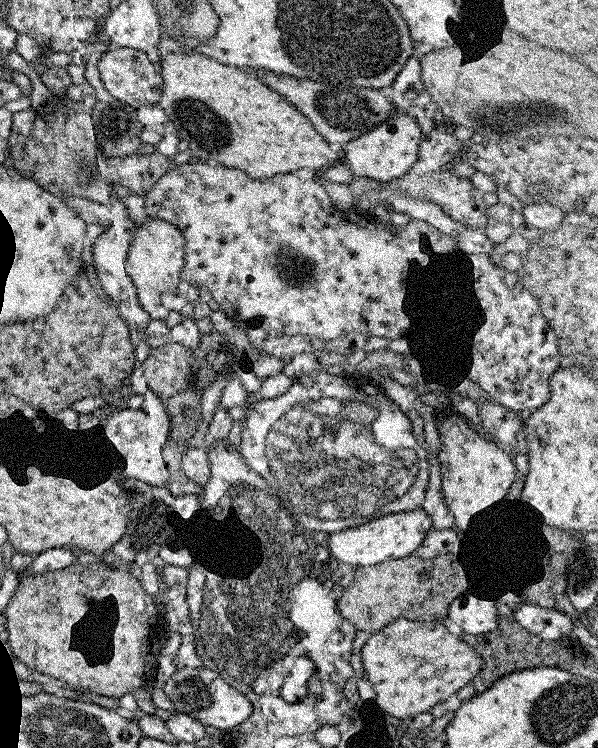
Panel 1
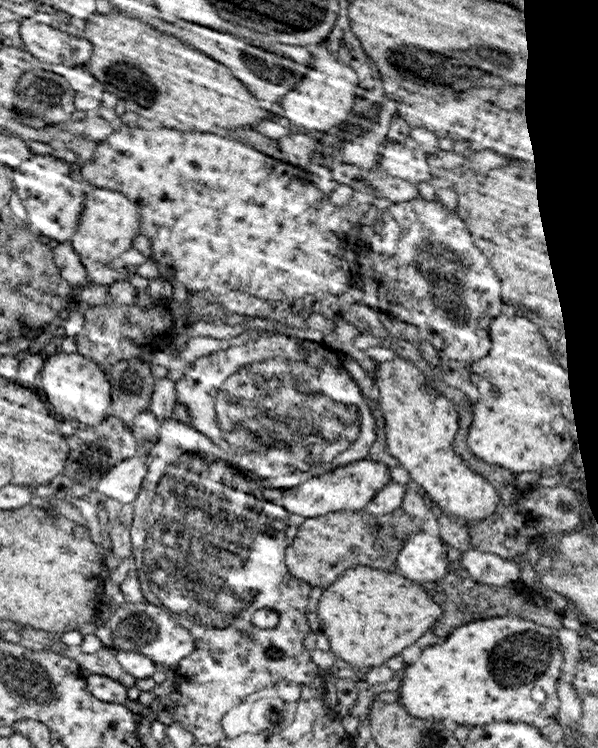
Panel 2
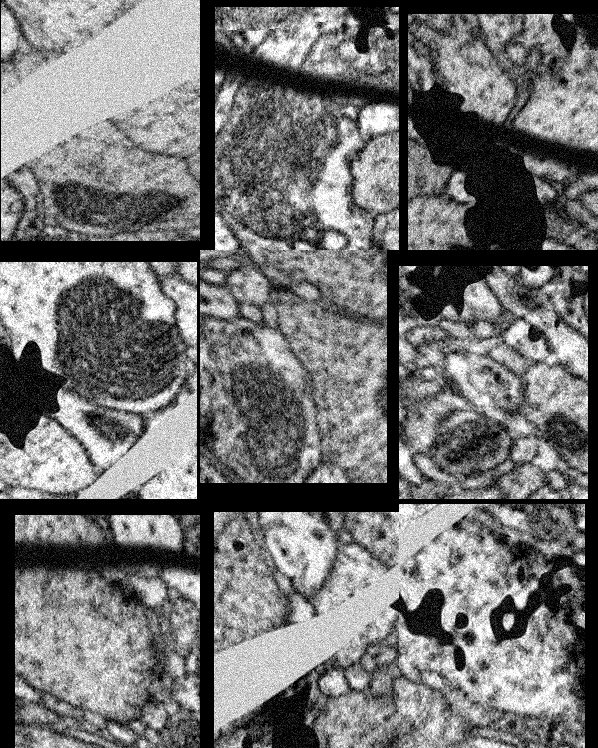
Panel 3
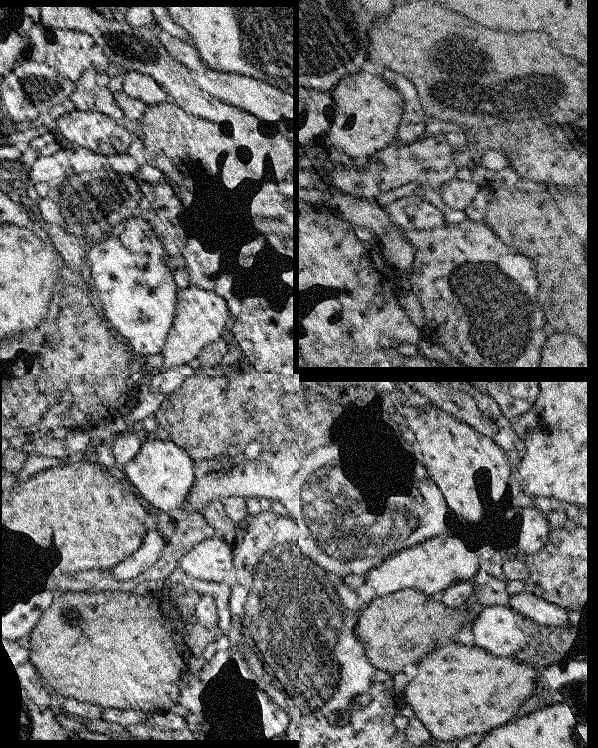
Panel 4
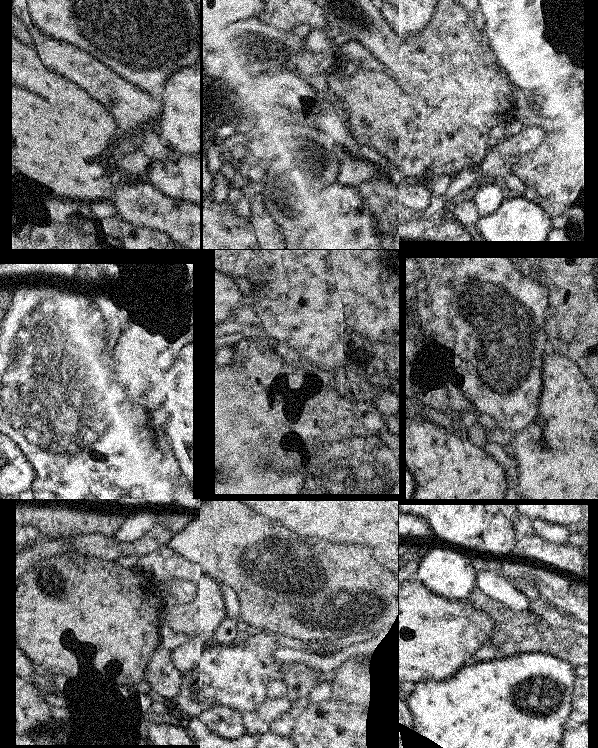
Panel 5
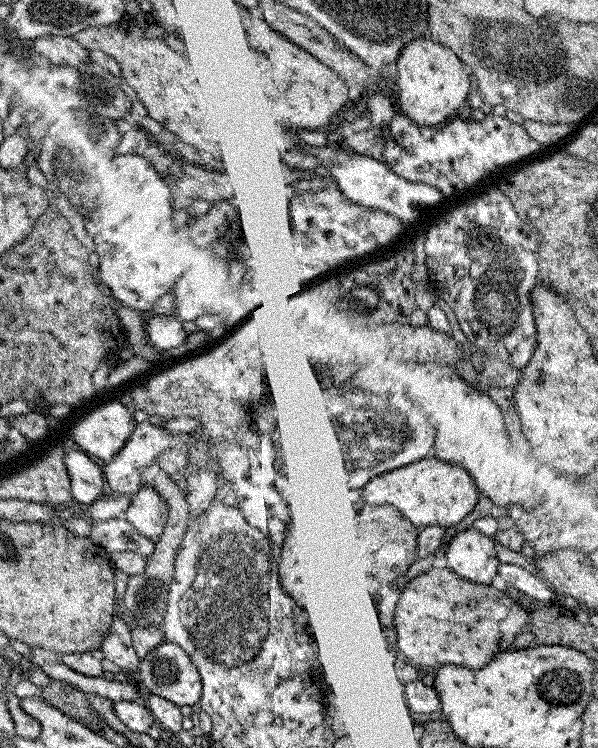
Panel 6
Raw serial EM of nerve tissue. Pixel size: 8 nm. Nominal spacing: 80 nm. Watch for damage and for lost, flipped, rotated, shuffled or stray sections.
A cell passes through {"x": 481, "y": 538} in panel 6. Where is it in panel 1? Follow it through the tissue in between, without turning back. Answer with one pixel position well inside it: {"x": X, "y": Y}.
{"x": 474, "y": 611}

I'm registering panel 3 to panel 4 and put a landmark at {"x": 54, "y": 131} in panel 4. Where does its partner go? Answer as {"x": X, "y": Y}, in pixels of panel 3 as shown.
{"x": 425, "y": 358}

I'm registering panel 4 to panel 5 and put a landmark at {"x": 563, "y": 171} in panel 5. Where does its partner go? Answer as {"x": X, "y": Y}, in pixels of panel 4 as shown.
{"x": 198, "y": 416}

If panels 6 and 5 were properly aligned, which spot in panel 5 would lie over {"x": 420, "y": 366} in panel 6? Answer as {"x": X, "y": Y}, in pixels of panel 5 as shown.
{"x": 414, "y": 429}

